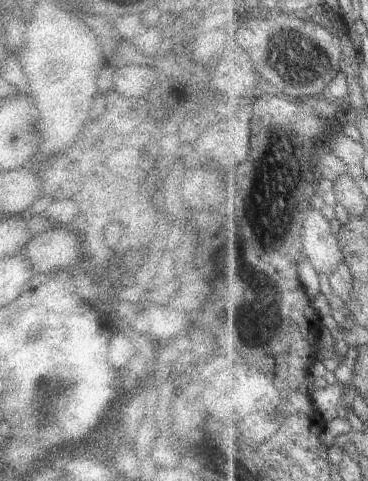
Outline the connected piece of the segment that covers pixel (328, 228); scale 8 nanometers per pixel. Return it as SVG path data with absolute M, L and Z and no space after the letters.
M317 208L309 210L309 220L305 226L305 242L307 242L307 254L311 256L311 262L319 272L333 274L341 268L339 262L345 256L340 238L333 232L333 226L325 218L325 214Z

